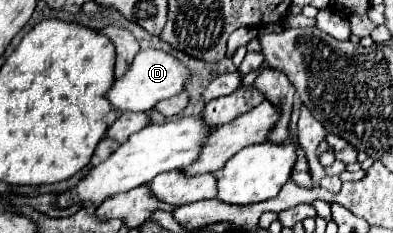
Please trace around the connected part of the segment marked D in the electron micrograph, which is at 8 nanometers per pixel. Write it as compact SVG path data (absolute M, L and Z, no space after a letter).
M141 49L139 55L135 55L131 67L125 71L123 77L115 79L111 89L107 91L107 99L115 109L131 111L131 109L151 109L157 101L169 99L177 95L177 91L183 91L189 79L189 71L183 67L183 63L175 57L171 57L165 51L157 49Z

